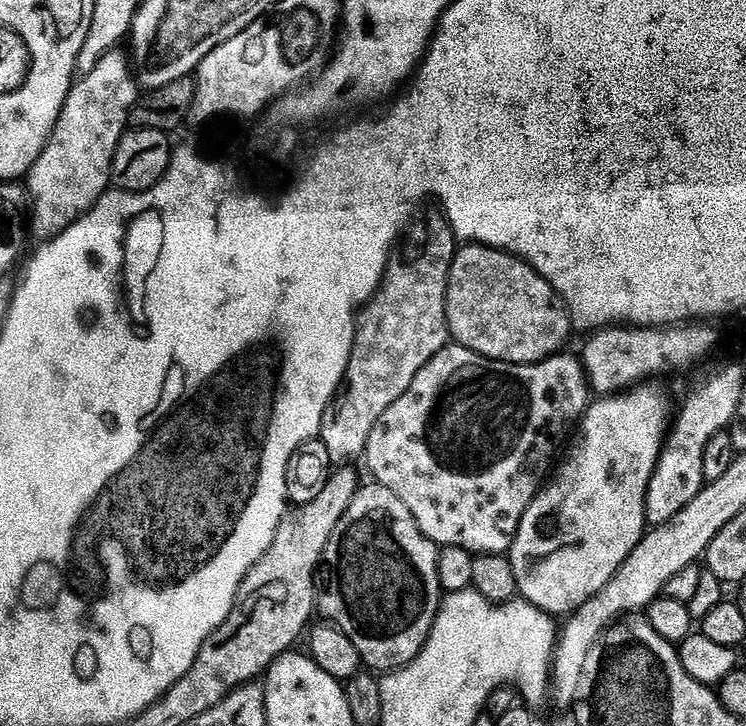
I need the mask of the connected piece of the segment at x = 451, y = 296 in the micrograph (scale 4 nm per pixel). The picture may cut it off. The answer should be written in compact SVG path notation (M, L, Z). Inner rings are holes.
M465 243L457 251L454 262L452 263L452 269L450 270L450 282L448 283L448 330L451 339L463 348L474 350L480 356L485 356L487 360L493 362L499 362L501 360L499 363L507 366L509 364L537 364L548 359L549 356L557 355L567 345L564 343L567 342L568 335L574 332L574 325L572 323L572 315L568 313L568 308L564 304L564 299L553 290L550 282L546 282L543 274L536 272L524 260L521 260L519 256L500 252L496 248L486 248L482 244Z

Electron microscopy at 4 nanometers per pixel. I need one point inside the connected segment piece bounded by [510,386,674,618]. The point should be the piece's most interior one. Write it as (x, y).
(578, 531)

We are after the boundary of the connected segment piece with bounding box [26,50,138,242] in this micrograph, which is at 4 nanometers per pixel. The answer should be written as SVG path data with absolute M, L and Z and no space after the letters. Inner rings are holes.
M107 52L90 74L80 76L73 83L48 145L28 171L26 191L30 197L30 232L40 242L62 235L98 203L112 184L116 147L129 127L132 108L138 99L133 65L121 52Z

